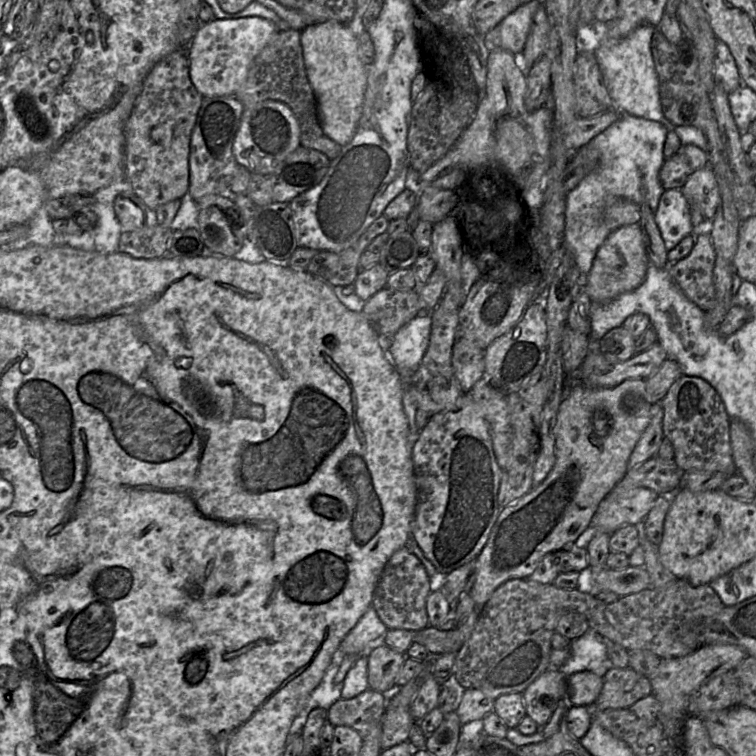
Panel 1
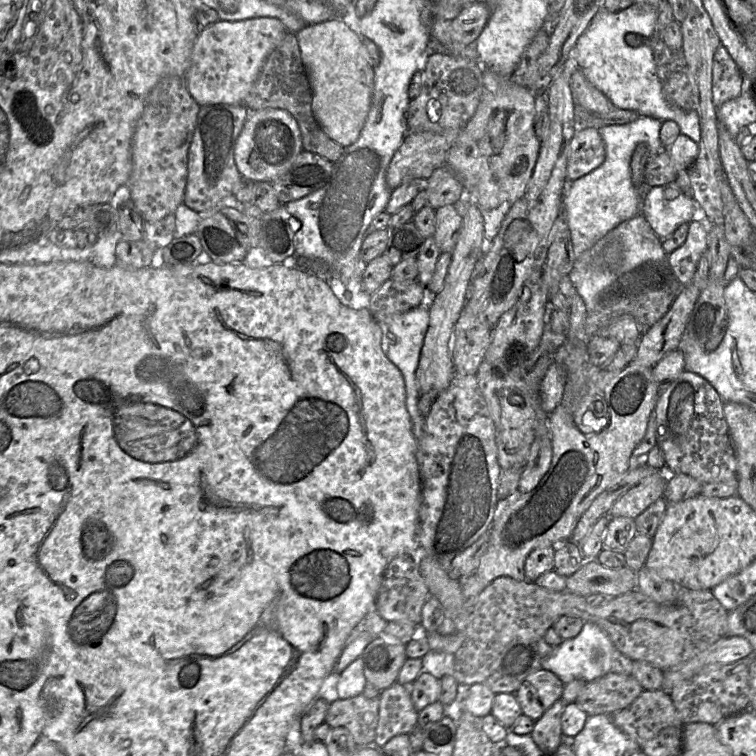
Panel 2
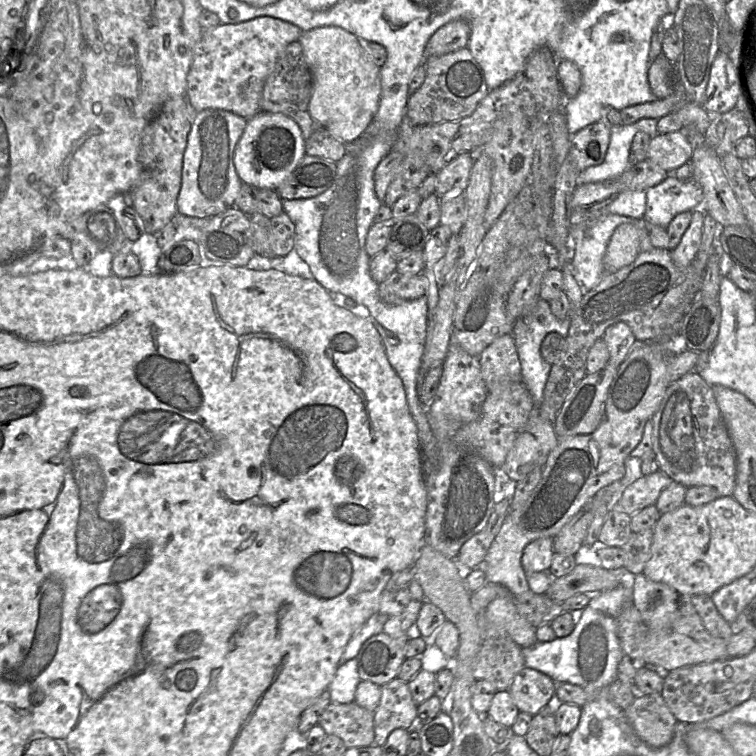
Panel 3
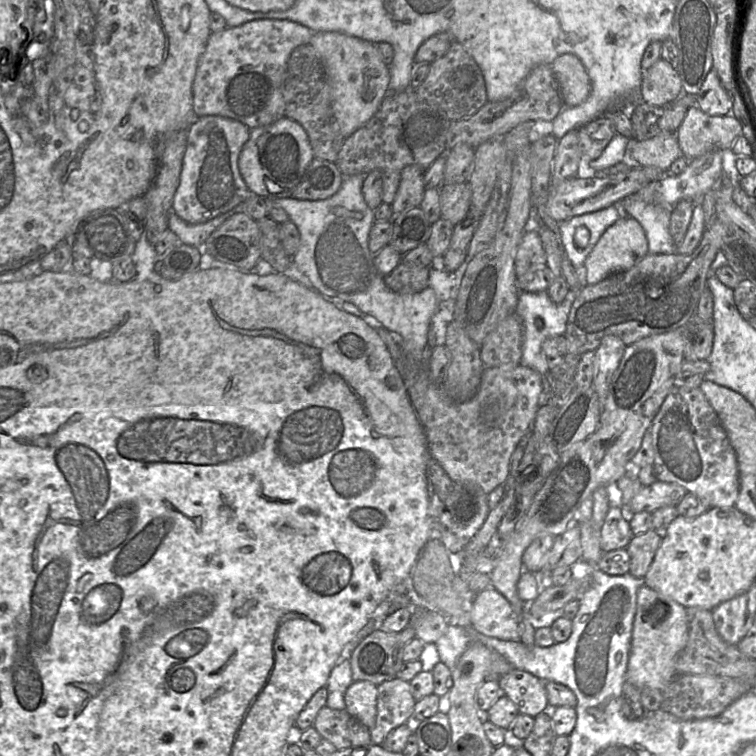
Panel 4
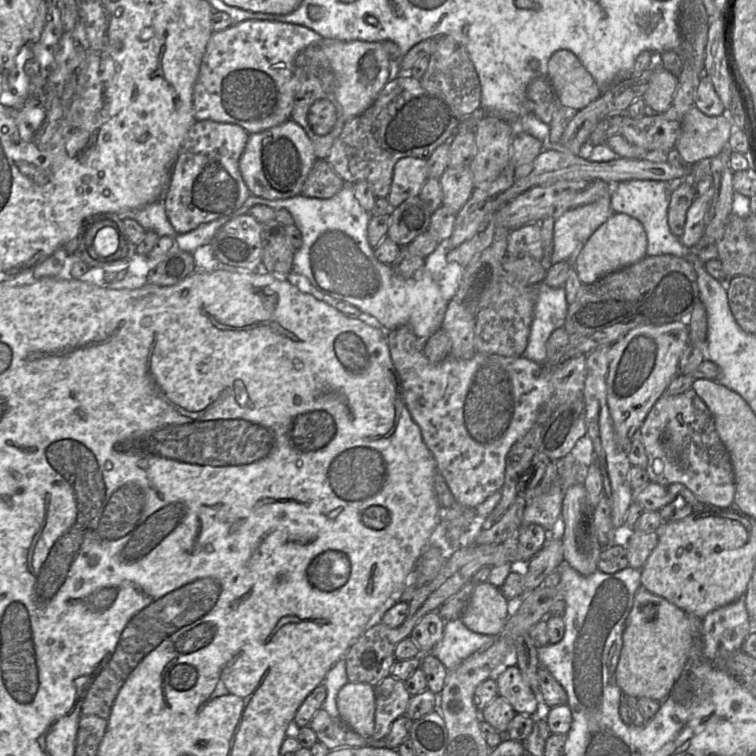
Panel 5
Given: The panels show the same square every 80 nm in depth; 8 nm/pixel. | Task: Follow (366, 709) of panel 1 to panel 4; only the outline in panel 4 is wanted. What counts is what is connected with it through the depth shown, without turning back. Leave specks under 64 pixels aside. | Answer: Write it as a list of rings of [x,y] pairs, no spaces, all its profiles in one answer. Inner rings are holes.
[[[322,707],[313,727],[338,750],[372,744],[370,729],[346,710]]]

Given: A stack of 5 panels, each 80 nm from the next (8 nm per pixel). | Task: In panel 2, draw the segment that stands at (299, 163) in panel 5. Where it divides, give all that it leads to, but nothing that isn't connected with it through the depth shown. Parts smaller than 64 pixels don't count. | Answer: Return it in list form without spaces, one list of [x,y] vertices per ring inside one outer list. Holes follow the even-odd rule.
[[[266,108],[250,111],[235,144],[234,161],[242,176],[255,182],[272,182],[289,169],[301,151],[302,137],[295,118],[285,110]]]

